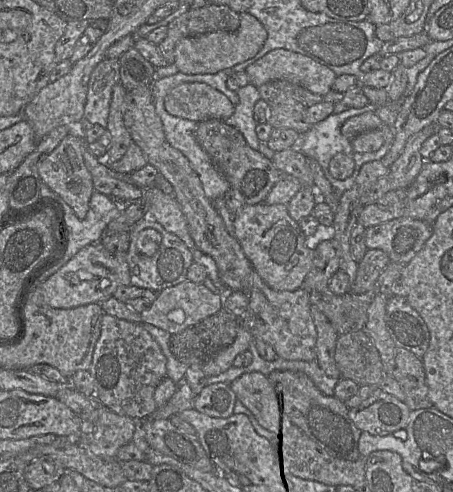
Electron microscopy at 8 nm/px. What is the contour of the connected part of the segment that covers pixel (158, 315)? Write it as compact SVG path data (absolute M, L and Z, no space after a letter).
M186 279L160 291L157 299L140 315L142 323L149 323L170 334L178 334L221 310L223 299L224 295L212 292L203 283L194 283Z

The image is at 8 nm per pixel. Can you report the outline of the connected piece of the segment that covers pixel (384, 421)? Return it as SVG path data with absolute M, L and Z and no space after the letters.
M376 387L360 405L349 408L349 417L361 431L369 432L372 435L386 436L402 429L406 431L410 411L403 401Z

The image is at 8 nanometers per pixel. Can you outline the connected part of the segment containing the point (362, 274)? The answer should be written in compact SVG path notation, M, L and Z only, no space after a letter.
M368 249L363 259L358 263L355 280L350 292L363 294L377 289L377 281L383 270L390 263L389 256L380 249Z

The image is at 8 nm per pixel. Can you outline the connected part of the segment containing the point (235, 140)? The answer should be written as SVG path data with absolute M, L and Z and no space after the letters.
M211 119L198 122L195 139L231 188L239 191L247 205L263 203L280 178L281 172L274 163L258 150L252 149L243 134L224 120Z

